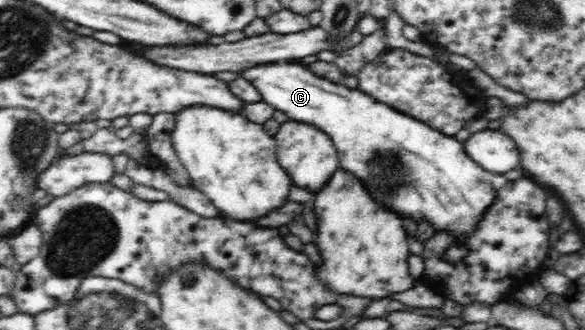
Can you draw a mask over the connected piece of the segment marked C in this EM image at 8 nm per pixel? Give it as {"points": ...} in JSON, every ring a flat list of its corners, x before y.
{"points":[[300,61,255,64,251,68,241,69,240,74,256,87,265,103,285,112,290,120,314,124,320,131,326,132,336,147,340,166,359,175,359,179,367,179,367,187,375,191,377,199,391,203,395,211,403,211,403,218,410,217,417,225,425,219,433,226,433,231,449,228,459,236,467,236,476,230,479,217,495,199,499,187,507,183,503,175,487,171,475,163,464,150,463,142,395,111,390,105,351,87,347,81,335,83,323,76,315,76]]}

